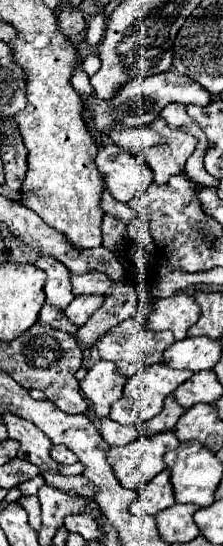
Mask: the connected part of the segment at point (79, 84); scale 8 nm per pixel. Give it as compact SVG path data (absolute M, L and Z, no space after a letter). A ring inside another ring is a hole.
M78 62L78 66L76 66L76 70L74 70L72 86L78 90L78 94L80 94L82 98L84 98L84 96L90 96L90 94L94 92L94 90L92 90L92 84L90 84L90 76L80 70L80 62Z

